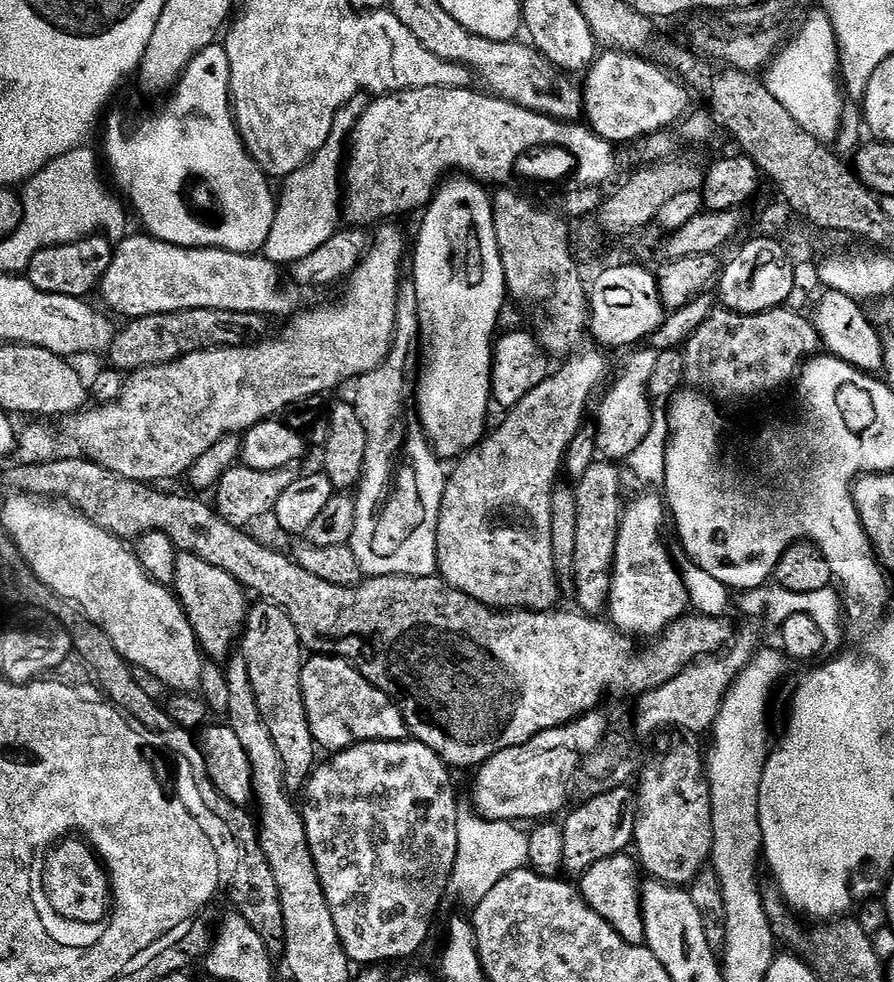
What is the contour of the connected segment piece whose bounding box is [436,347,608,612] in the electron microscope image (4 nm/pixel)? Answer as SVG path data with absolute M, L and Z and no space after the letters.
M585 347L583 350L577 350L563 361L560 369L553 371L544 379L541 384L534 386L522 402L518 402L515 408L507 413L508 416L496 429L489 431L481 439L475 448L471 449L459 461L456 469L451 469L444 486L444 501L442 510L438 518L438 562L436 567L439 575L450 587L456 588L462 594L482 602L488 608L497 610L527 610L530 612L546 612L557 607L556 596L561 595L560 587L557 584L556 572L554 568L553 547L551 545L551 498L554 485L557 483L556 471L560 472L565 463L565 456L568 450L568 444L578 434L580 427L586 423L584 416L588 412L588 403L592 400L592 395L596 392L596 387L604 380L604 375L608 372L608 360L599 352L601 349Z

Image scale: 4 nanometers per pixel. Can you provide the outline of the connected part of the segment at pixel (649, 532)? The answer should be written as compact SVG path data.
M640 496L625 507L620 518L616 553L612 559L606 616L617 632L633 638L659 636L690 608L677 561L664 545L666 504L657 496Z

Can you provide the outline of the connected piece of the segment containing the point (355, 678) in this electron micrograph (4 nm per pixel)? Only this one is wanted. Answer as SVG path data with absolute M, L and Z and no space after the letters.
M316 654L305 659L302 694L312 739L321 749L329 748L329 753L342 752L355 744L365 744L367 740L401 739L402 724L391 698L339 656Z

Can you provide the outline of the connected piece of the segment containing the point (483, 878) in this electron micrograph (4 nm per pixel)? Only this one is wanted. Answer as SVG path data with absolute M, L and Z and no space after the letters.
M461 807L458 814L458 854L452 877L448 879L447 895L467 906L475 906L486 898L486 894L490 894L490 890L494 890L506 874L514 874L527 865L528 832L507 820L488 820L468 808Z

